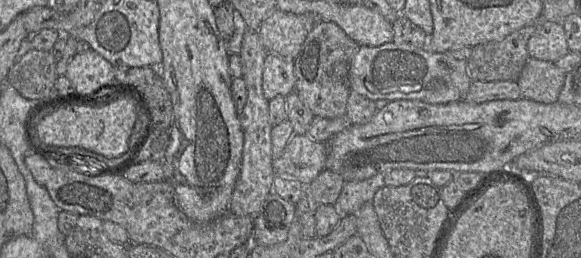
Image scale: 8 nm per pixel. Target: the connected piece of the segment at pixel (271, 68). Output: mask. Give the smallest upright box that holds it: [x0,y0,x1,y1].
[262,53,295,101]

